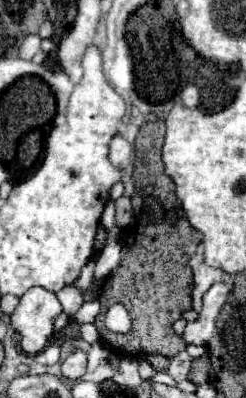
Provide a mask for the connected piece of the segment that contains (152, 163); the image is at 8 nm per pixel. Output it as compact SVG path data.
M144 122L136 138L136 162L134 162L134 238L130 248L122 250L122 260L116 270L106 278L104 292L100 290L100 302L104 308L112 304L124 304L130 318L132 330L126 334L112 334L104 326L98 326L100 336L112 344L118 352L128 356L138 354L162 354L176 356L186 348L182 336L174 334L172 322L176 322L182 312L192 308L192 270L188 260L196 252L202 236L190 226L180 208L180 200L174 194L174 182L164 174L164 164L160 158L160 148L164 140L164 122Z

